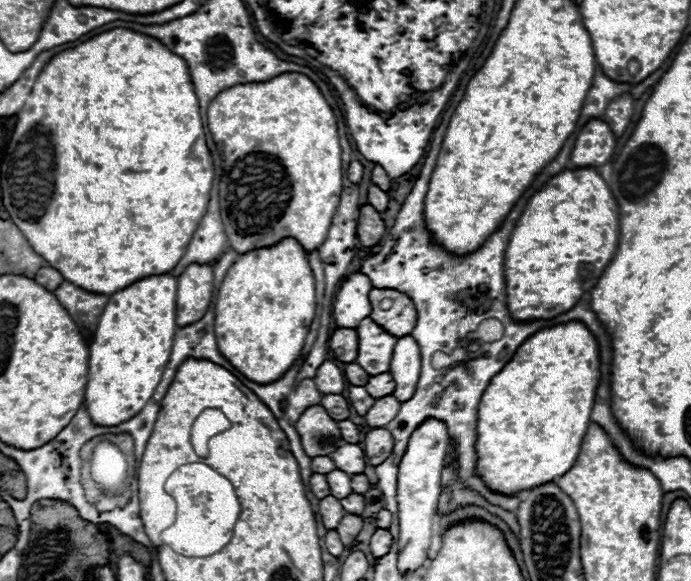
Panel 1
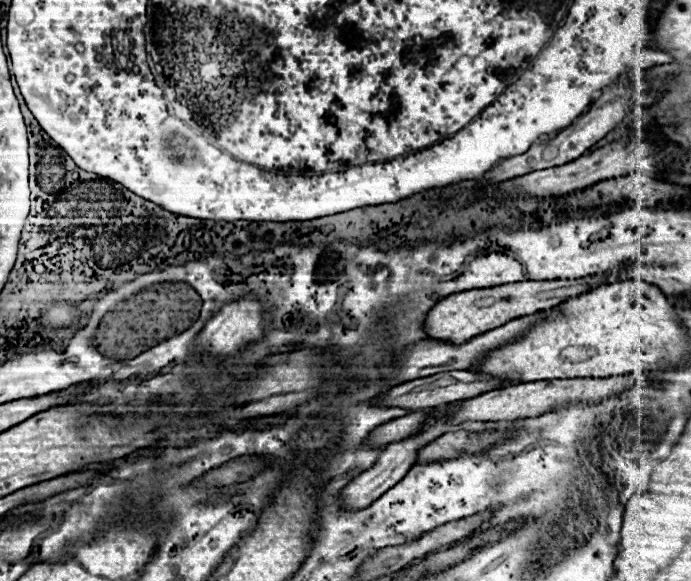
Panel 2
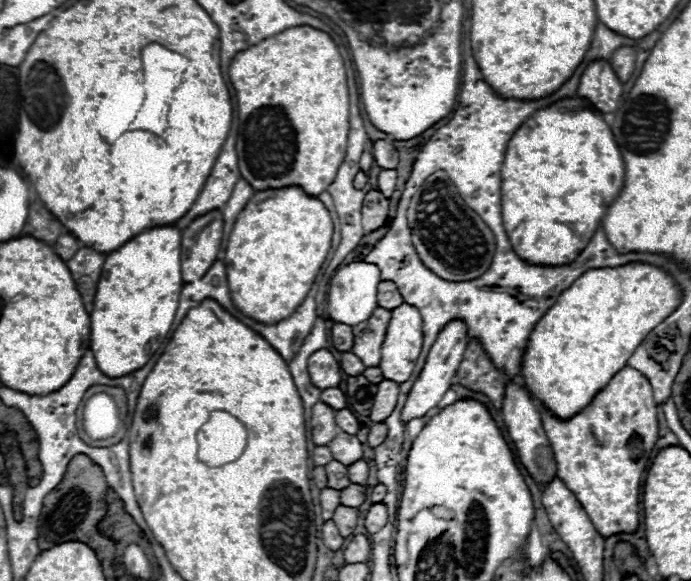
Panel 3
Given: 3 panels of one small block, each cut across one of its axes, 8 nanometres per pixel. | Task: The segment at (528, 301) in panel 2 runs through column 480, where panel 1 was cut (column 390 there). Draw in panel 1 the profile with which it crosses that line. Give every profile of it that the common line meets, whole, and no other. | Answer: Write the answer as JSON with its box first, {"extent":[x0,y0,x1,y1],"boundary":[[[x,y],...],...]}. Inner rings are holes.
{"extent":[370,288,416,338],"boundary":[[[374,288],[370,294],[370,302],[372,302],[372,314],[370,318],[382,326],[388,334],[402,338],[408,336],[414,330],[416,324],[416,308],[412,304],[412,300],[406,294],[400,294],[396,290],[380,290]],[[382,298],[390,298],[392,306],[388,310],[380,308],[380,300]]]}

